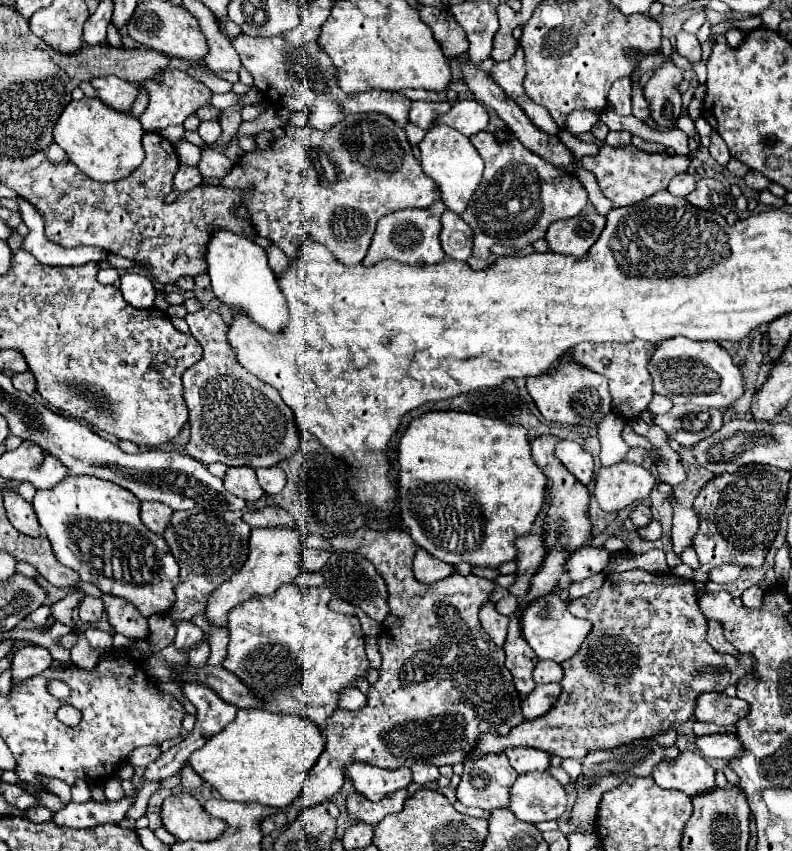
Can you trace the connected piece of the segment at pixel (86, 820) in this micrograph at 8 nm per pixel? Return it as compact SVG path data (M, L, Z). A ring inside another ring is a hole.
M123 798L119 802L71 802L59 812L53 814L51 822L57 826L67 826L67 828L91 828L99 826L103 822L121 822L125 818L125 812L133 806L131 798Z

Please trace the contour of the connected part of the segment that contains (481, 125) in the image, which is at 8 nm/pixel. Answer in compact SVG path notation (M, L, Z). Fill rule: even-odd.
M459 100L451 106L451 110L439 118L435 118L433 124L447 124L455 130L459 130L465 136L473 136L487 128L489 116L483 104L477 100Z

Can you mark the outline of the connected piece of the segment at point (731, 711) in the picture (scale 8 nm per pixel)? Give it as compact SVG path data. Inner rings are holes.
M707 692L697 698L695 718L717 726L735 726L749 714L749 704L741 698L729 698L723 692Z

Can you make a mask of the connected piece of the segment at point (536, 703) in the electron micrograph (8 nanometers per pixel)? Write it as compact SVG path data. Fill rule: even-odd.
M559 684L537 686L537 688L521 702L525 720L535 720L535 718L541 718L543 714L547 714L547 712L553 708L553 704L557 702L559 694L561 694L561 686L559 686Z

